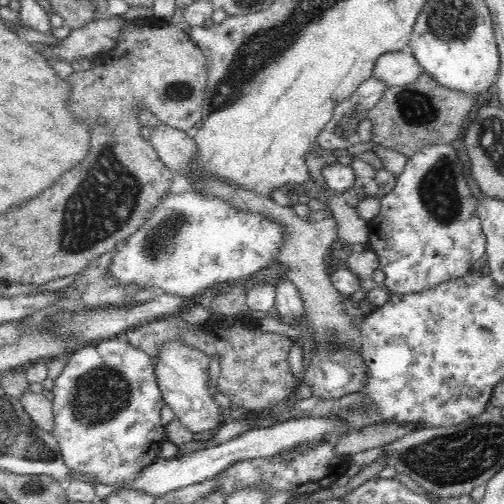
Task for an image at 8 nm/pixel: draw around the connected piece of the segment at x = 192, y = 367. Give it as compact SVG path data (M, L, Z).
M172 340L166 342L160 349L158 357L152 357L155 364L157 386L160 388L163 401L174 412L178 419L192 432L206 432L218 426L220 408L211 394L210 362L211 358L198 348L188 347L188 344Z

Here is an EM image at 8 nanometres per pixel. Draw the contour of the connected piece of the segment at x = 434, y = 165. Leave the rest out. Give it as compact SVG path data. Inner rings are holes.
M450 143L420 149L407 159L407 165L397 176L392 190L381 197L380 212L367 221L367 228L371 233L368 244L378 255L378 268L384 272L384 287L397 295L421 293L459 279L485 255L487 247L481 220L477 218L476 198L472 196L464 176L464 164Z

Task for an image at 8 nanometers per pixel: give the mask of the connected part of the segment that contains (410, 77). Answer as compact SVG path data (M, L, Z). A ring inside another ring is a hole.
M406 46L400 51L387 52L379 56L372 70L372 77L384 82L386 88L412 84L424 72L411 48Z

